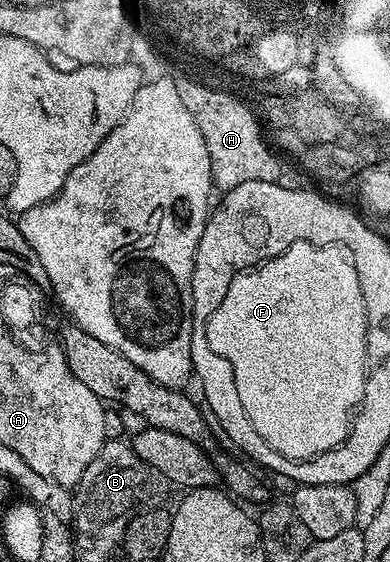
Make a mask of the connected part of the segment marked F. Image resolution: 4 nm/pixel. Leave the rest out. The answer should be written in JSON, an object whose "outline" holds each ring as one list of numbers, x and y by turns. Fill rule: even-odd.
{"outline":[[309,240,297,241,291,249,284,251,284,255,273,257,263,265,255,265,253,269,238,273,236,279,232,279,228,287,228,295,224,295,224,303,216,307,216,315,212,315,208,323,208,343,212,343,212,351,216,351,216,355,224,355,224,359,228,359,236,379,236,391,240,391,240,403,244,403,244,411,248,419,252,419,252,427,256,427,256,435,260,435,260,439,264,439,268,447,276,447,280,455,297,461,312,461,315,457,321,457,324,451,335,449,350,433,352,418,361,405,364,395,368,358,365,349,358,349,358,345,342,345,342,337,350,337,358,321,366,321,364,295,360,287,360,279,356,275,356,267,341,248,332,245,315,245]]}

